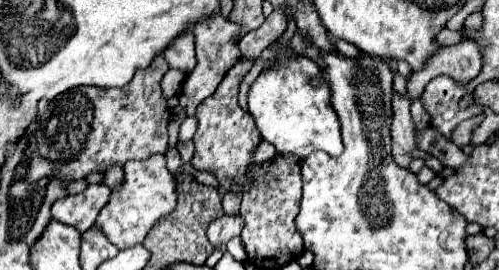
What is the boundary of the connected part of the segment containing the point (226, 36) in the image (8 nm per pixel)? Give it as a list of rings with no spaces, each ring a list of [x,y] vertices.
[[[214,16],[214,18],[208,18],[206,22],[198,22],[194,26],[194,36],[196,36],[196,68],[186,76],[184,84],[182,84],[182,90],[178,94],[178,100],[180,100],[180,106],[186,110],[188,116],[192,116],[198,108],[198,104],[202,100],[206,100],[208,96],[214,94],[214,90],[218,88],[218,84],[222,82],[224,74],[236,64],[236,60],[240,58],[240,52],[238,52],[238,46],[234,42],[236,34],[238,34],[240,26],[226,20],[224,16]]]

